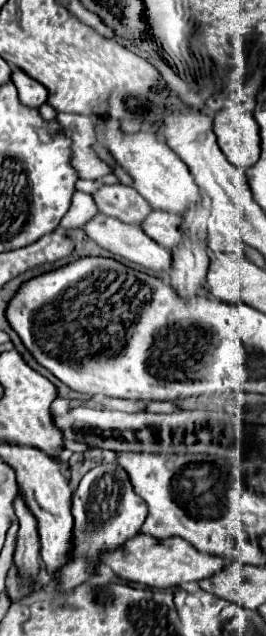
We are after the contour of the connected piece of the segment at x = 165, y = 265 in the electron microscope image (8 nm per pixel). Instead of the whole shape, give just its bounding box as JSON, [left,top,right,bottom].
[82,214,170,272]

